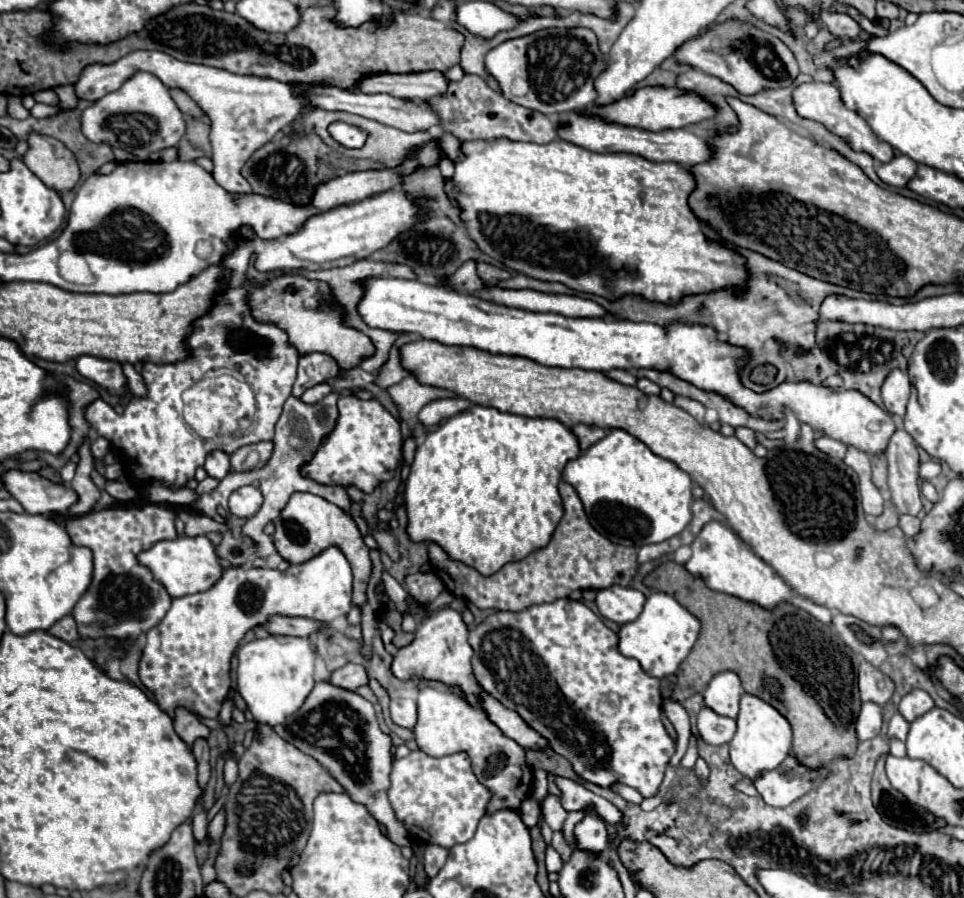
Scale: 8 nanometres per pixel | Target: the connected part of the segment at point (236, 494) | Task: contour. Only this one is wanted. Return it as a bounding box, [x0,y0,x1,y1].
[229,485,263,519]

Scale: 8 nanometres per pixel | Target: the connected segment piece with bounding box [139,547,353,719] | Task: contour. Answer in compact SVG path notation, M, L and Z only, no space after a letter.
M337 547L325 549L321 555L313 557L309 563L291 565L287 571L277 569L225 569L225 575L217 585L209 591L185 595L173 599L171 609L167 611L165 619L147 633L147 643L139 661L139 677L141 683L155 695L157 705L175 719L175 709L185 707L187 711L203 717L203 719L217 719L221 711L221 703L227 697L231 687L231 657L237 651L241 639L247 631L263 625L275 615L287 617L307 617L323 623L331 623L333 619L347 615L351 609L351 567L345 555Z

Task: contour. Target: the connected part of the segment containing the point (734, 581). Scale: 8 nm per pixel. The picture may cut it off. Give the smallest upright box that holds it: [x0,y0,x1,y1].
[685,521,831,623]

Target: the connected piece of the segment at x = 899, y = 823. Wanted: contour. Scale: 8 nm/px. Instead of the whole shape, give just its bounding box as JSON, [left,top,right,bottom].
[873,755,943,831]

